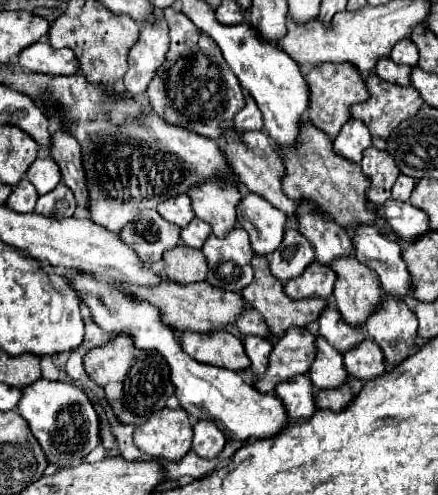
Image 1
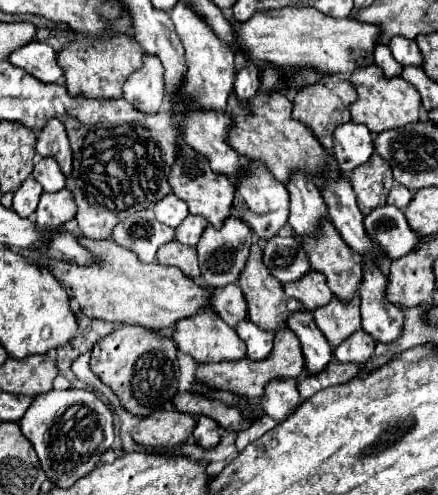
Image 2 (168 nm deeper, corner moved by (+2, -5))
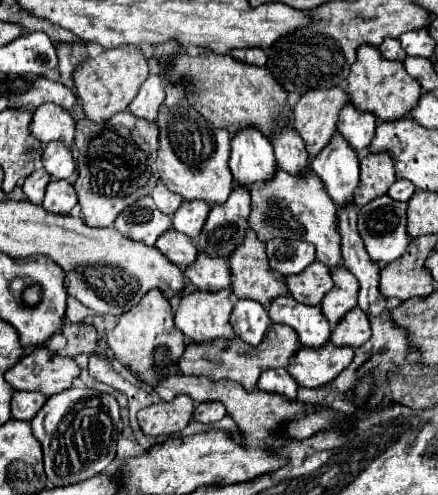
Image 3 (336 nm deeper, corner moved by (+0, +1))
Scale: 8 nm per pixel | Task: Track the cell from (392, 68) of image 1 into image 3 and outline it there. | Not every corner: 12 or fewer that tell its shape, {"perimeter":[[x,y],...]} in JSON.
{"perimeter":[[394,38],[384,40],[378,46],[386,60],[406,58],[400,42]]}

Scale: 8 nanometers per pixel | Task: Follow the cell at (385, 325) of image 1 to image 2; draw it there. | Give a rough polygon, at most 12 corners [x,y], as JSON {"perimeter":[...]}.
{"perimeter":[[362,260],[362,328],[378,342],[402,332],[402,310],[386,300],[386,276]]}

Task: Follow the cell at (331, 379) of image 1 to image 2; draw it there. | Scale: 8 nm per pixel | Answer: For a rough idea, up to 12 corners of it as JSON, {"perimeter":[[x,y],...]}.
{"perimeter":[[306,310],[294,312],[286,326],[300,338],[306,370],[322,372],[332,346]]}

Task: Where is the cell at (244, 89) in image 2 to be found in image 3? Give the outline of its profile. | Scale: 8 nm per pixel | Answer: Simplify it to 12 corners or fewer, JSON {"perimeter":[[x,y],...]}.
{"perimeter":[[232,50],[238,62],[266,66],[264,50]]}

